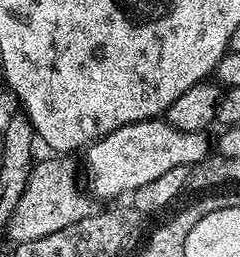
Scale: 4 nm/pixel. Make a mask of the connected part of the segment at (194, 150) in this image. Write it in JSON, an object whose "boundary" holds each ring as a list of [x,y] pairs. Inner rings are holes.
{"boundary":[[[162,117],[150,118],[137,124],[125,124],[125,128],[117,128],[117,132],[109,132],[109,136],[86,147],[86,185],[96,199],[115,200],[118,199],[115,198],[118,194],[130,195],[141,188],[141,184],[150,184],[157,180],[157,176],[162,176],[172,168],[190,168],[204,162],[213,150],[212,143],[211,146],[207,143],[207,137],[204,132],[181,132]]]}

